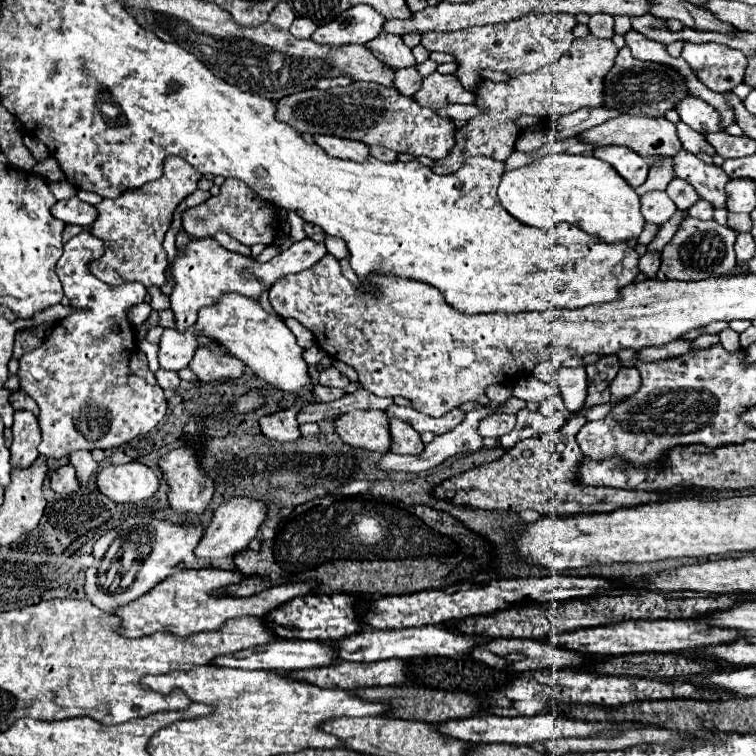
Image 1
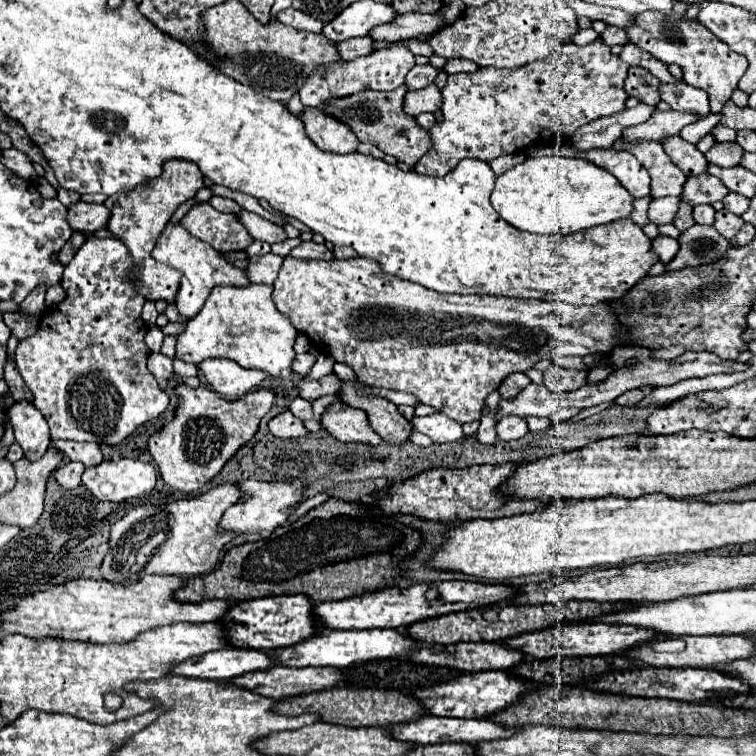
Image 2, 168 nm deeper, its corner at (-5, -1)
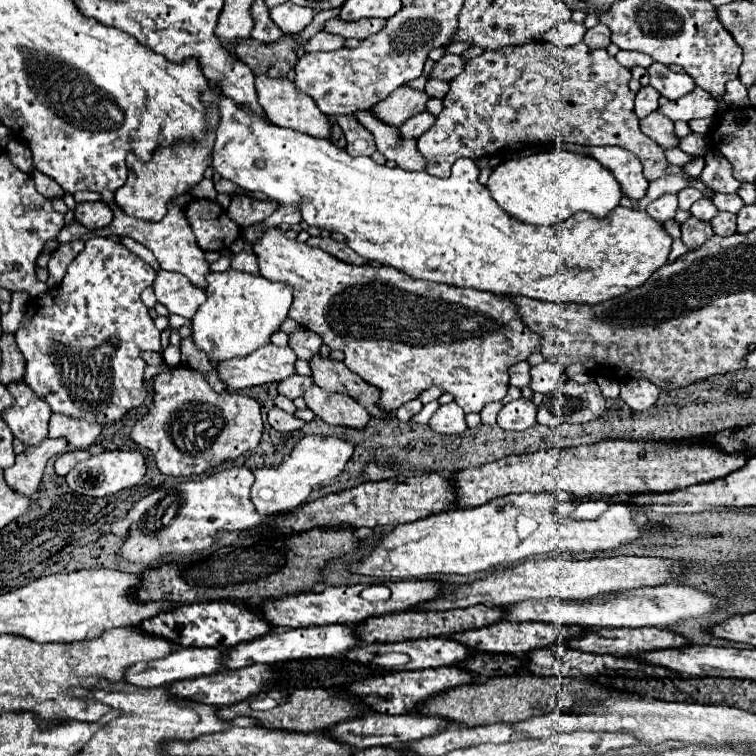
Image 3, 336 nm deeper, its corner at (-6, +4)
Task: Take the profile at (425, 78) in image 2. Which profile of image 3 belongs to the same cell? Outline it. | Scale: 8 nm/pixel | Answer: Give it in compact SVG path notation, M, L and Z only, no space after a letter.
M443 55L443 57L435 63L429 79L451 81L453 77L457 77L457 75L463 71L463 65L465 65L465 61L461 59L461 55Z

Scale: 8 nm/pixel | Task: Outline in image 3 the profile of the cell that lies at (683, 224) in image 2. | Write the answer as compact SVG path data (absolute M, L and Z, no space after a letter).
M693 187L681 189L681 191L679 191L679 209L689 211L689 207L691 207L697 199L701 199L701 197L703 197L701 191L697 191L697 189L693 189Z

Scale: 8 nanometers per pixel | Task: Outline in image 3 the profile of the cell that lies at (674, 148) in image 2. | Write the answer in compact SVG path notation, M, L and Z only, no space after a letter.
M653 111L639 123L641 123L641 131L647 137L651 137L655 143L659 143L663 149L679 147L679 137L675 135L675 125L669 119L663 119L663 115L659 115L659 111Z

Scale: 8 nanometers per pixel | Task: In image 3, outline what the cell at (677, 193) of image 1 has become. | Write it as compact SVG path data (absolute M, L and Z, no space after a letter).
M715 149L705 153L705 169L701 173L701 181L715 193L735 193L741 185L737 179L733 179L731 163L727 163L727 159L723 159L723 155L719 155Z

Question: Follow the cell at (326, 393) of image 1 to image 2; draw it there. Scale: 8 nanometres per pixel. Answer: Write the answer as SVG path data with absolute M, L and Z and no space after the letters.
M294 398L294 402L290 402L290 408L288 408L296 418L300 418L302 422L310 420L312 418L312 402L306 402L302 398Z

